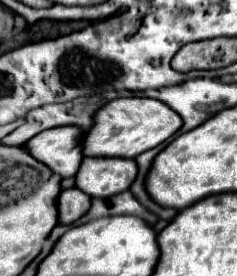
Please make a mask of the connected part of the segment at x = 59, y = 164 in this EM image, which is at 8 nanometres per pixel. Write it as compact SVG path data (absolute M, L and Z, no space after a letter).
M77 125L47 129L27 143L29 153L61 177L73 177L83 161L85 133Z

